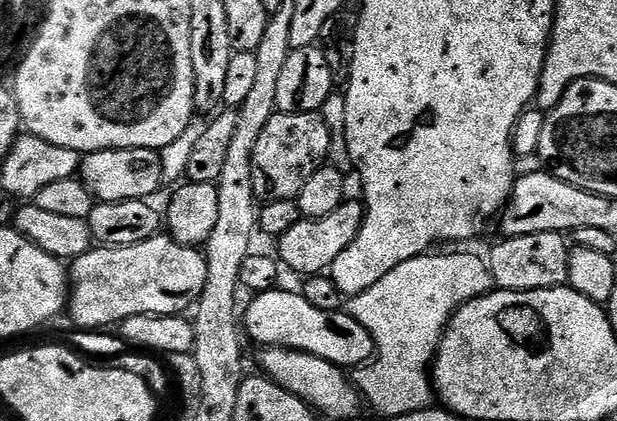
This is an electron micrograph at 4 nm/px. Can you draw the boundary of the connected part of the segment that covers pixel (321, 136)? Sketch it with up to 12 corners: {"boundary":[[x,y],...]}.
{"boundary":[[320,111],[277,113],[252,154],[254,193],[299,200],[325,166]]}

